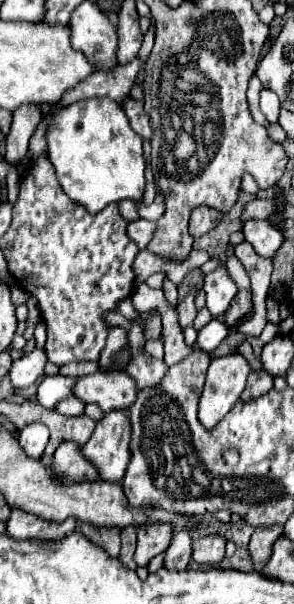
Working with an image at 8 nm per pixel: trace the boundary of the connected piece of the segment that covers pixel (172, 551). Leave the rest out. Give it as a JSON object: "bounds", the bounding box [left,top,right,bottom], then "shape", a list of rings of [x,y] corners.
{"bounds":[165,531,191,571],"shape":[[[181,531],[173,535],[169,549],[165,551],[165,567],[171,571],[183,571],[189,567],[191,561],[191,537],[189,533]]]}

